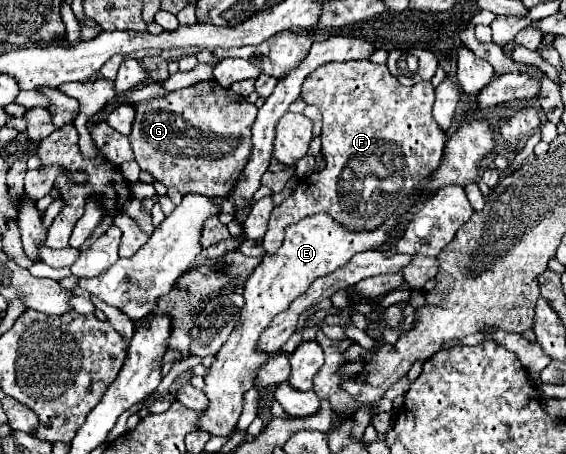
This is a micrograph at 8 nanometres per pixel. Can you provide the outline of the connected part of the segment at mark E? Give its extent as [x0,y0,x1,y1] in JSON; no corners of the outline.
[199,213,397,435]

